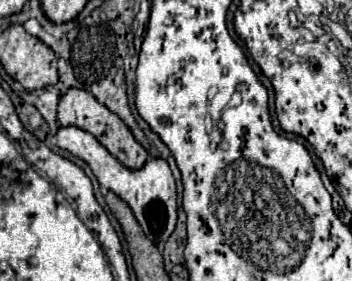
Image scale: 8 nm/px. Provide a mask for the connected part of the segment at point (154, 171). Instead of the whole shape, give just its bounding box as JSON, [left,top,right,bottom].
[56,127,178,243]

